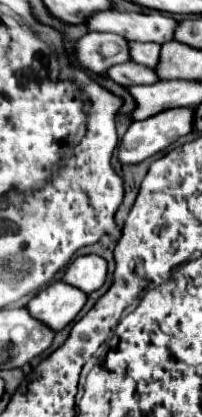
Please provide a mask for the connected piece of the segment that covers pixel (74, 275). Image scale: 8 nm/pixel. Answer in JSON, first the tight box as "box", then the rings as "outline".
{"box":[63,255,107,293],"outline":[[[81,255],[69,263],[63,281],[93,293],[107,281],[107,261],[101,255]]]}

